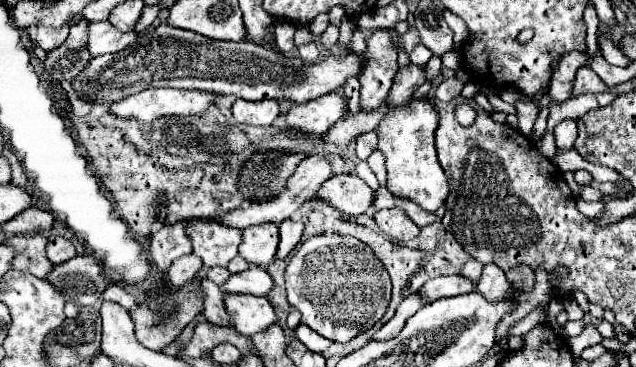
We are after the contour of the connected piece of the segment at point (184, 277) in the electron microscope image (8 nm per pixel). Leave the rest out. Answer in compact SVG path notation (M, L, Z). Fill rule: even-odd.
M190 253L182 259L176 259L170 265L166 275L174 287L182 287L182 285L190 283L192 279L196 279L200 271L202 271L202 259L198 259L198 255L194 255L194 253Z

